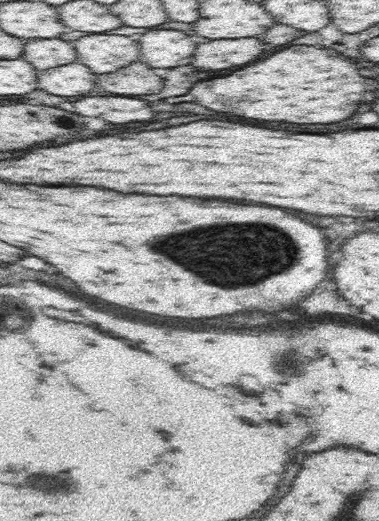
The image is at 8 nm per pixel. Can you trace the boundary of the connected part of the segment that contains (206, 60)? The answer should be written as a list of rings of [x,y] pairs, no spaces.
[[[259,37],[240,39],[210,39],[197,43],[193,53],[193,66],[199,70],[227,70],[253,62],[263,54],[264,42]]]

